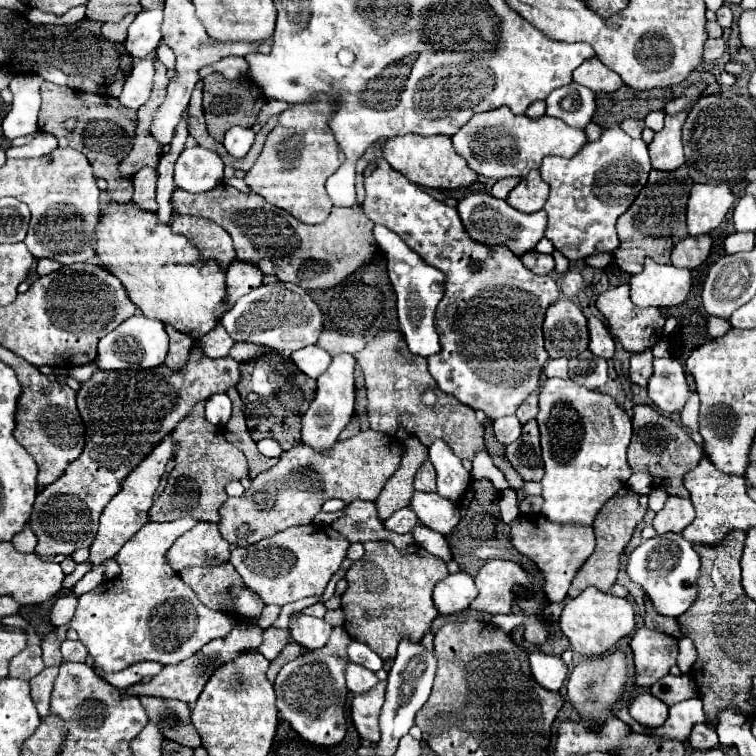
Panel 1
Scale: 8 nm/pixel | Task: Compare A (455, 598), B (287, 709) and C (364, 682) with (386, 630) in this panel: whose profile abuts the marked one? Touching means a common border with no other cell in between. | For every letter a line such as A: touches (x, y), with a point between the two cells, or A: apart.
A: touches (432, 592)
B: touches (348, 633)
C: apart

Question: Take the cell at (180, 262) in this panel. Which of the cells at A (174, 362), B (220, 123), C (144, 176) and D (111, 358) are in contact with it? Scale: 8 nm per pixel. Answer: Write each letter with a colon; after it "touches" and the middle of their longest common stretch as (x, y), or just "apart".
A: touches (181, 331)
B: apart
C: touches (142, 207)
D: touches (152, 317)

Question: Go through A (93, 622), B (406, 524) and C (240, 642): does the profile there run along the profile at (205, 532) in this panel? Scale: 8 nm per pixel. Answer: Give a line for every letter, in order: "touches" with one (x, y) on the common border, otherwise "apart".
A: touches (170, 548)
B: apart
C: apart

